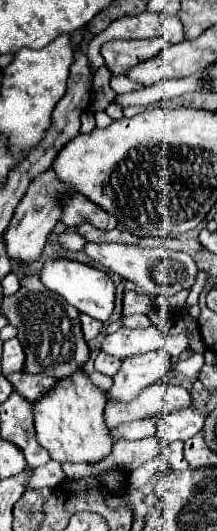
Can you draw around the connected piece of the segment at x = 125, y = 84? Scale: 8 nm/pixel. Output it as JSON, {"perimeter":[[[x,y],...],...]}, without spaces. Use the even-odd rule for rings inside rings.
{"perimeter":[[[112,76],[110,78],[110,88],[116,92],[116,94],[124,94],[124,92],[132,92],[132,90],[138,90],[138,88],[142,88],[142,84],[136,84],[136,82],[132,82],[130,78],[126,78],[126,76]]]}

